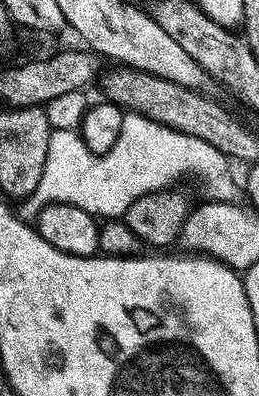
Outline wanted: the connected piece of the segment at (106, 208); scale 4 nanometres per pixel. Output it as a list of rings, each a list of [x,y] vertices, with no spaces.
[[[126,116],[116,146],[105,156],[90,152],[78,132],[51,131],[44,178],[33,195],[21,203],[18,213],[22,219],[34,222],[44,208],[60,204],[76,206],[95,218],[122,218],[132,202],[149,192],[173,189],[189,176],[198,179],[199,186],[206,191],[207,201],[232,204],[239,199],[240,184],[234,181],[230,167],[230,157],[216,150],[216,146],[208,146],[208,142],[200,142],[200,138],[180,134],[143,116]]]

